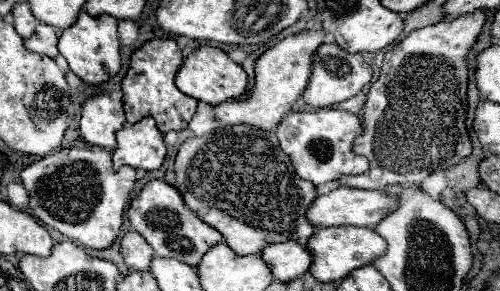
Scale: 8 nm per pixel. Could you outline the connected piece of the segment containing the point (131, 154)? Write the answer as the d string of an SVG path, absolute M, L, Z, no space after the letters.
M144 118L134 126L124 126L116 136L118 148L112 152L114 168L132 166L142 170L158 170L166 156L166 144L156 122Z

